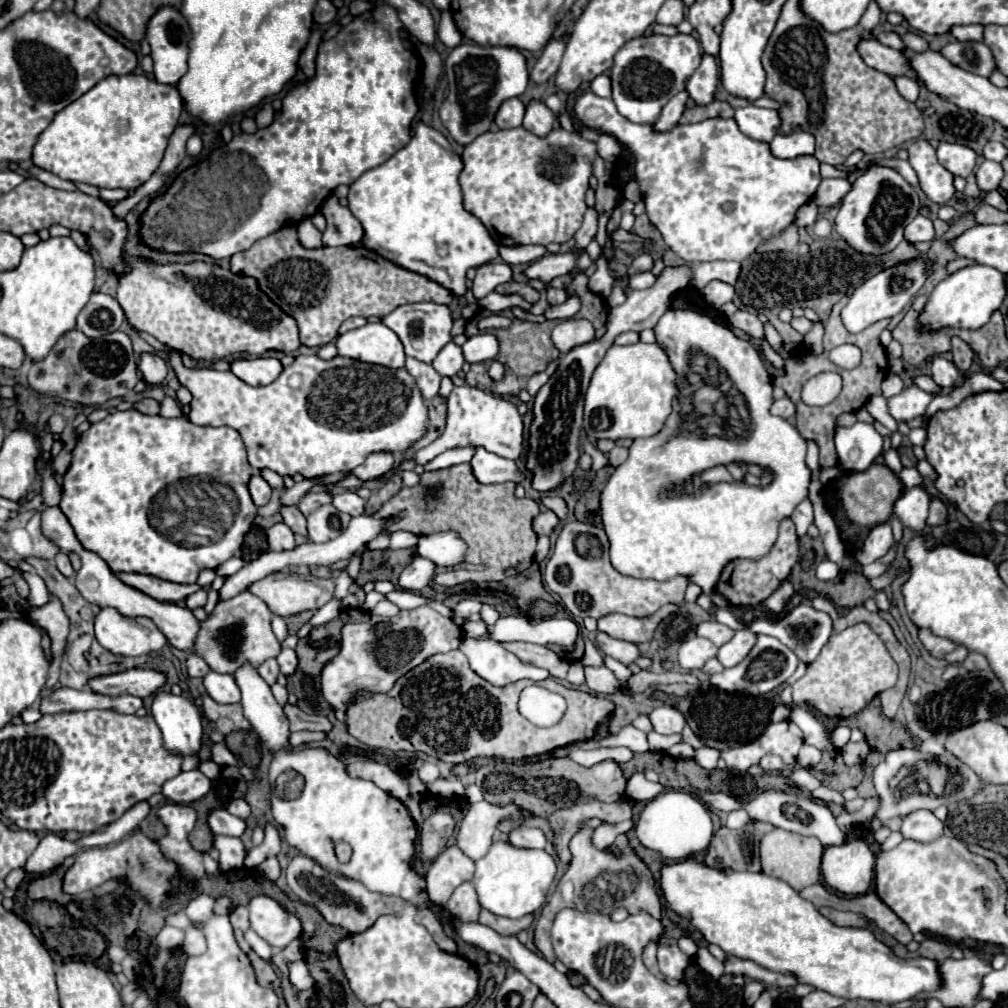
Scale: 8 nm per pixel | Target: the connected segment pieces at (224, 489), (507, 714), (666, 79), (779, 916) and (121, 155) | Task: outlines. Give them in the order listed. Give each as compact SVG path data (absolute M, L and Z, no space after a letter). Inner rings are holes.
M118 410L80 434L72 452L72 462L62 480L60 508L68 516L82 546L104 558L112 572L140 572L178 584L194 584L200 570L216 570L240 550L256 518L256 506L246 488L250 476L252 468L246 460L246 448L236 430L226 426L196 426L188 418L146 416L138 410ZM228 474L238 474L238 478L228 482L220 480ZM188 494L190 500L184 502L182 498ZM204 494L210 502L200 502Z
M452 650L448 654L436 654L428 658L428 662L420 664L418 668L410 670L404 678L396 682L396 686L388 694L374 694L366 696L360 694L358 702L352 704L346 712L346 726L352 736L356 736L362 744L372 748L384 748L392 752L424 752L430 758L438 758L442 762L462 764L478 756L492 756L502 760L520 760L530 758L538 754L554 752L556 748L562 748L572 742L584 742L594 738L596 728L600 722L604 722L614 712L614 702L608 698L600 698L582 690L570 690L558 684L554 678L548 678L544 682L546 688L552 692L558 692L564 696L568 710L566 716L558 726L552 728L538 728L532 722L528 722L518 712L518 696L522 688L530 686L530 680L520 680L514 684L508 684L504 688L496 688L490 682L484 682L470 666L468 658L460 650Z
M646 34L628 42L614 58L612 66L612 100L622 116L636 124L654 122L666 102L686 88L688 78L700 66L700 44L686 34L654 36Z
M694 860L662 866L660 872L662 872L660 888L670 908L680 916L690 916L692 924L704 934L704 938L710 944L718 944L728 956L752 960L772 972L792 974L802 984L810 984L816 990L824 990L846 1000L862 998L862 1000L874 1000L882 1004L898 1004L914 998L916 994L936 992L942 988L942 974L940 974L938 960L930 960L924 956L900 958L894 954L892 948L880 942L870 930L842 928L832 924L816 910L812 902L804 900L796 890L792 890L780 878L772 878L768 874L736 872L736 870L730 870L728 874L720 874L714 868Z
M144 74L108 76L56 114L40 134L32 162L62 180L136 190L160 166L180 114L182 96L174 86L160 84Z

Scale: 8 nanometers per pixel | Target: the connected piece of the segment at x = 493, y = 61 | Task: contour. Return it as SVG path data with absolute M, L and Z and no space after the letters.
M460 44L446 56L444 70L448 78L448 96L440 106L440 120L460 146L468 146L474 138L486 134L498 108L506 100L520 96L528 86L526 58L512 46Z

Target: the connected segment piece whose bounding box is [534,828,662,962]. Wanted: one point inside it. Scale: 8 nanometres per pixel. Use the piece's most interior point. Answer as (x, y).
(622, 879)

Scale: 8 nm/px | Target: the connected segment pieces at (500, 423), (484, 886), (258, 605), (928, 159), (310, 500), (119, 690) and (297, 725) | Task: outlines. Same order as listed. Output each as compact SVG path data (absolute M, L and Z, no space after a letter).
M456 386L448 396L448 420L446 420L444 434L430 446L418 450L412 460L416 464L426 464L440 452L446 452L450 448L464 448L464 446L484 446L488 452L494 452L510 460L522 458L524 422L516 404L504 398L496 398L480 386Z
M498 840L490 846L488 854L476 862L472 884L482 908L494 912L496 916L522 918L536 912L546 902L546 894L550 890L550 884L554 882L554 876L556 862L544 850L518 848L504 840Z
M240 592L234 598L220 600L212 614L200 622L200 630L196 634L192 650L206 660L212 672L234 674L244 664L258 668L268 658L276 658L282 650L272 632L270 620L272 612L268 610L268 606L264 606L264 602L260 602L260 598L248 592Z
M926 140L908 144L908 162L918 176L918 184L934 204L946 204L956 196L954 176L936 158L936 150Z
M320 490L320 492L308 492L300 502L298 502L298 508L300 512L304 512L304 516L312 514L314 508L322 506L322 504L330 504L332 502L332 494L328 490Z
M132 668L110 676L94 678L88 686L106 696L120 696L120 694L132 694L138 698L148 698L156 694L166 684L166 674L150 668Z
M286 704L284 712L290 720L290 730L298 732L298 730L322 730L322 732L332 732L332 722L326 716L310 716L306 712L302 712L298 706Z

